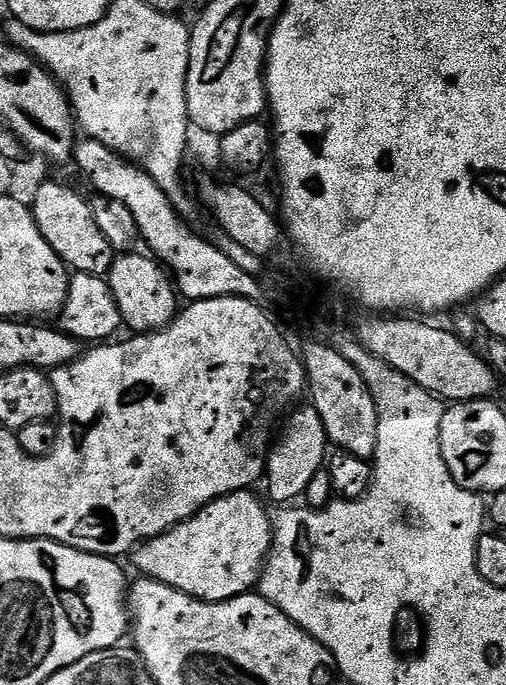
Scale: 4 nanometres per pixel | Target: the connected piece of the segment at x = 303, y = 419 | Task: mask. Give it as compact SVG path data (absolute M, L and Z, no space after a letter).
M311 406L297 407L287 417L288 425L284 433L279 433L278 439L271 445L266 461L266 481L268 480L267 499L273 500L276 506L288 506L305 495L310 486L310 478L325 467L324 451L329 451L328 435L324 433L322 422Z

